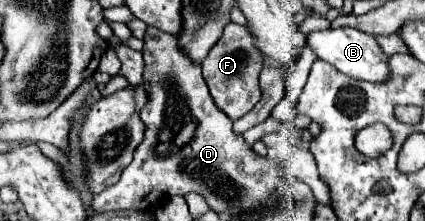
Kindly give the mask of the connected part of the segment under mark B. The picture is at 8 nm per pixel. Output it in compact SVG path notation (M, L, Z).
M329 28L323 32L313 32L307 38L307 42L321 60L333 64L337 70L341 70L347 76L353 76L365 82L387 82L389 80L389 56L381 50L375 36L369 36L353 28L339 28L339 30Z

